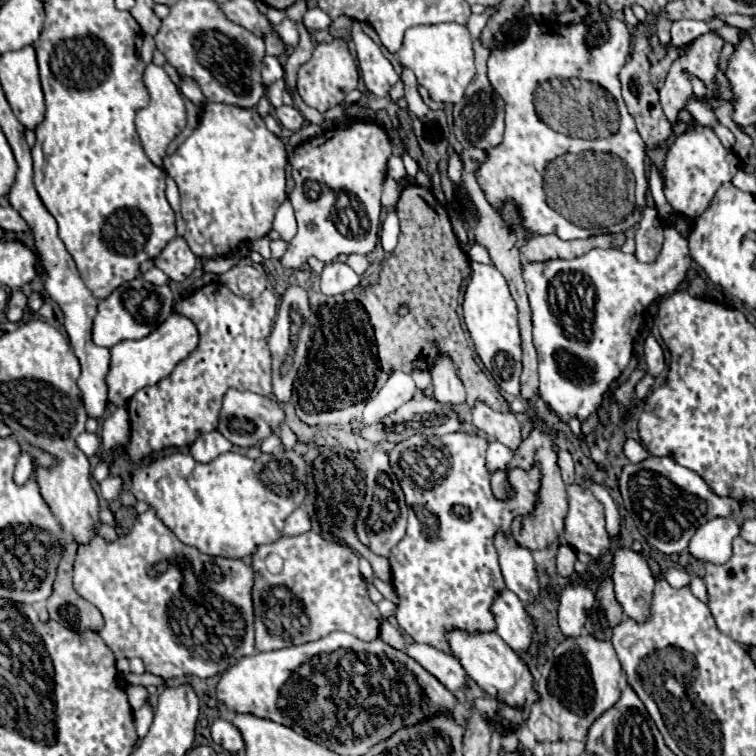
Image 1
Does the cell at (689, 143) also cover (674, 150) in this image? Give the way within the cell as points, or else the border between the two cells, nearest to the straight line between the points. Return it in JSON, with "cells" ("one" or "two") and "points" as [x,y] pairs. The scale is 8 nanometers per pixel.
{"cells":"one","points":[[681,147]]}

